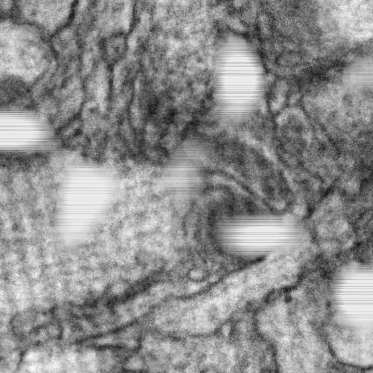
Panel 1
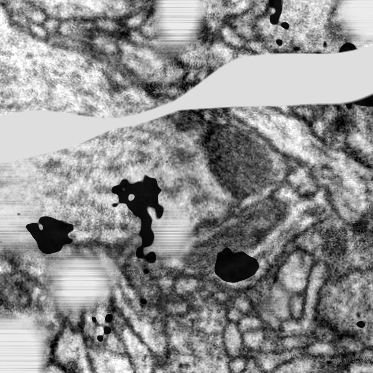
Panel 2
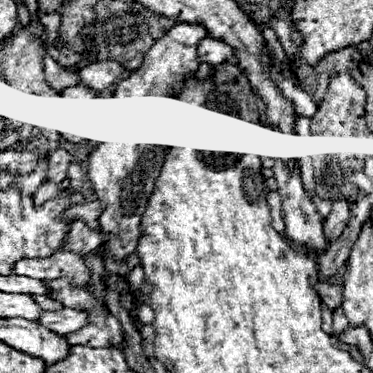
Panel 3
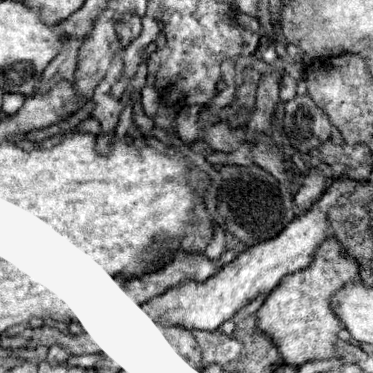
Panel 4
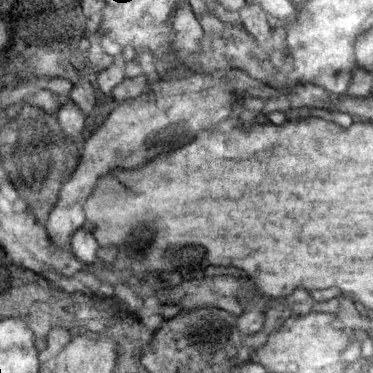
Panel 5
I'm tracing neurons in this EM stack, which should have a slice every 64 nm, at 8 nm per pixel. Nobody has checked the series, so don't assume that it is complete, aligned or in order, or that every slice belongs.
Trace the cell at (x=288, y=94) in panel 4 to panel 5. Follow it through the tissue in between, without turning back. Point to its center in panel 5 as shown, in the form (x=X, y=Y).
(x=83, y=94)

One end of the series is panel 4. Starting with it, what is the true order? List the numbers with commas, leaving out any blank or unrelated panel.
4, 1, 2, 3, 5

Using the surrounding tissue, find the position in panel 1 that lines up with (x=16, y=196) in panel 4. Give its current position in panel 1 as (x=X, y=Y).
(x=1, y=217)

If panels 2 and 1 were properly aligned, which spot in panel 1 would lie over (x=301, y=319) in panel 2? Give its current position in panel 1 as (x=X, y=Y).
(x=298, y=79)

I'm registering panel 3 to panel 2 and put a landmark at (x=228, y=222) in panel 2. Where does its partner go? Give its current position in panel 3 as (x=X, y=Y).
(x=162, y=167)

